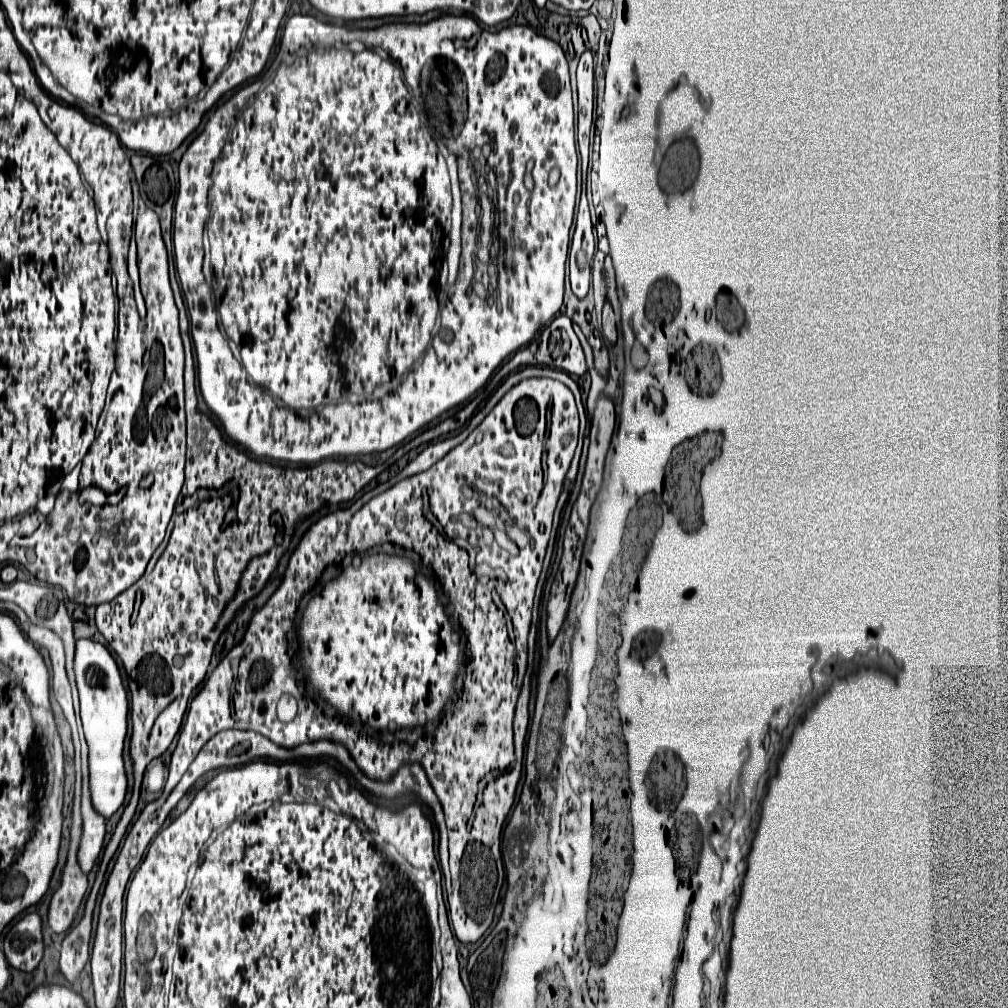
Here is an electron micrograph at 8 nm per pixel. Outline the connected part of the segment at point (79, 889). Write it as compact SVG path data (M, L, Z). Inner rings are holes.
M72 837L68 863L62 875L62 885L52 895L52 901L50 901L48 925L54 933L66 933L72 927L78 907L82 905L82 899L88 891L88 877L86 873L82 873L78 865L78 843L80 843L80 837Z

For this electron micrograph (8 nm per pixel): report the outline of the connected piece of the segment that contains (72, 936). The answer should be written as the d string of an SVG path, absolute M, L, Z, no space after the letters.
M94 905L86 907L86 913L72 931L66 933L62 943L62 957L60 957L60 971L68 983L76 983L84 965L90 959L90 937L92 937L92 911Z

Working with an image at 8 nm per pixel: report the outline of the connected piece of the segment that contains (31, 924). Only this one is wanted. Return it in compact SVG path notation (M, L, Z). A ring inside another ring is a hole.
M30 913L12 925L4 937L4 953L8 963L24 973L32 973L44 955L42 917Z

